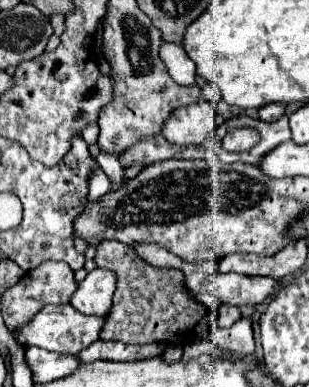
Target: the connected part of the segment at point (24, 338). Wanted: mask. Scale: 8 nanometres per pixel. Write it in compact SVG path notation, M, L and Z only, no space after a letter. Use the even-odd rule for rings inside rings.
M71 304L45 306L27 326L23 326L17 332L17 340L19 344L25 344L25 346L39 346L45 350L61 352L61 354L79 354L83 348L99 340L99 332L103 330L103 324L105 324L105 316L81 314Z

